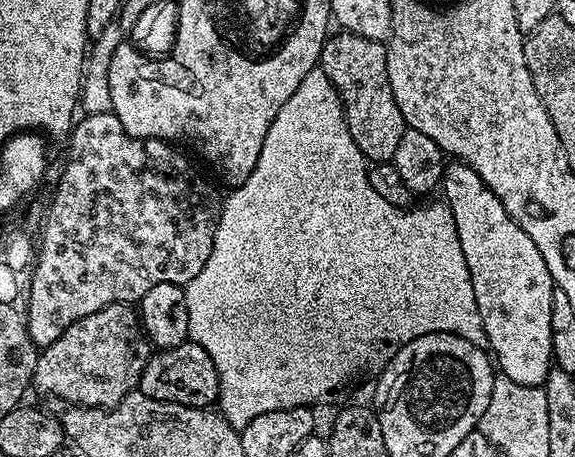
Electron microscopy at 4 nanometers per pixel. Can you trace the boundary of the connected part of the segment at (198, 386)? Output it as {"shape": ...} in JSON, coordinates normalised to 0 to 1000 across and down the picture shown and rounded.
{"shape":[[[327,742],[299,764],[264,770],[242,832],[240,858],[259,864],[259,873],[287,882],[315,882],[337,895],[358,895],[372,888],[381,873],[377,803],[370,803],[370,786],[363,786],[357,759]]]}

